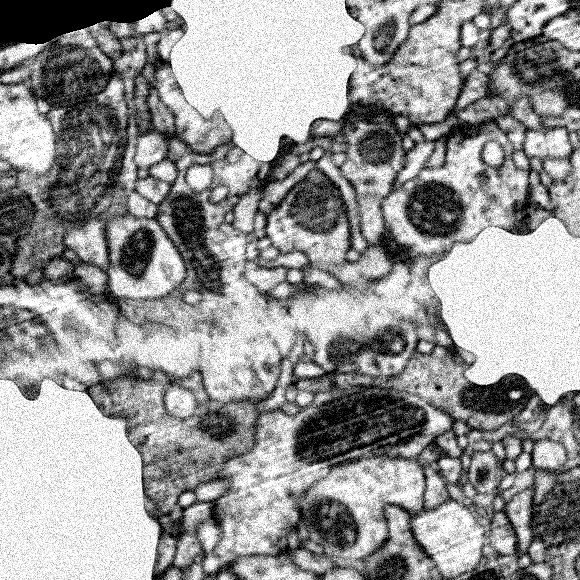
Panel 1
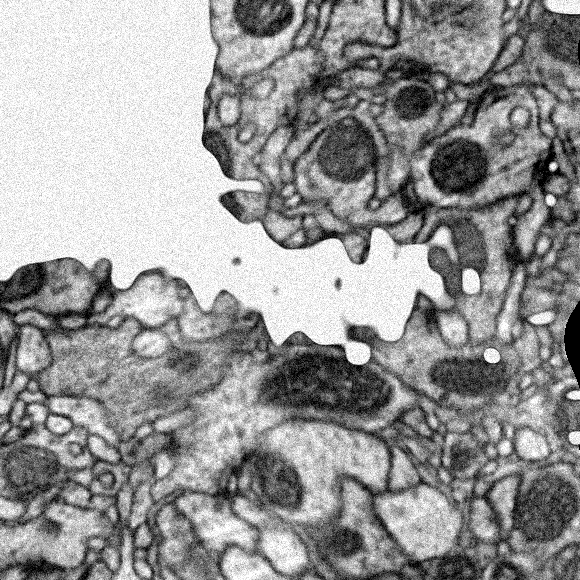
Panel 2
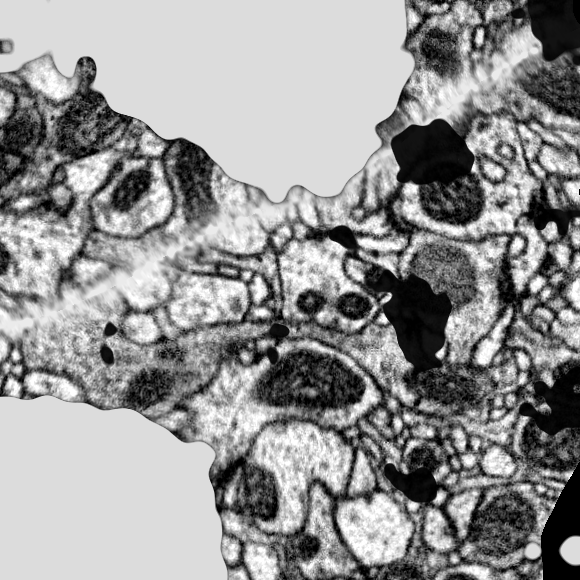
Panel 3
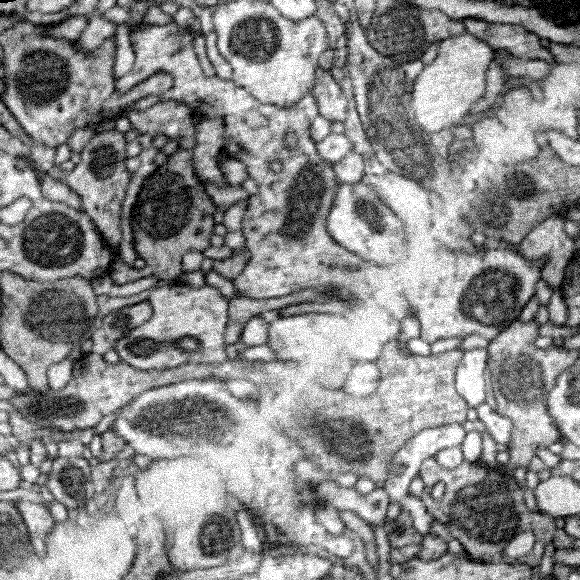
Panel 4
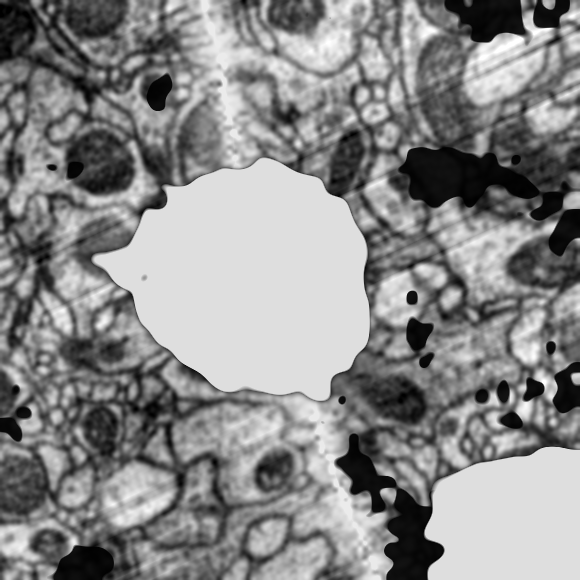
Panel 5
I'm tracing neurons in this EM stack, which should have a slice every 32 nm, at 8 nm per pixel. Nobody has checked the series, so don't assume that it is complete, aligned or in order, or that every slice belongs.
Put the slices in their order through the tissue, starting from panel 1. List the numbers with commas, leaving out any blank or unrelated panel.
1, 2, 3, 4, 5

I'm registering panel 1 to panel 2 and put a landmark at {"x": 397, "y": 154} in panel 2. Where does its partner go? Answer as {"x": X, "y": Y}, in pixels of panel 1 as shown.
{"x": 370, "y": 202}

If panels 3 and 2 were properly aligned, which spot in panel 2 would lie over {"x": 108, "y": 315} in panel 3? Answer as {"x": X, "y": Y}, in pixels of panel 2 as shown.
{"x": 124, "y": 338}

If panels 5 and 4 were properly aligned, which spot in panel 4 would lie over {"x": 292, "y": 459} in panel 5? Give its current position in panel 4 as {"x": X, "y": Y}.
{"x": 229, "y": 526}

